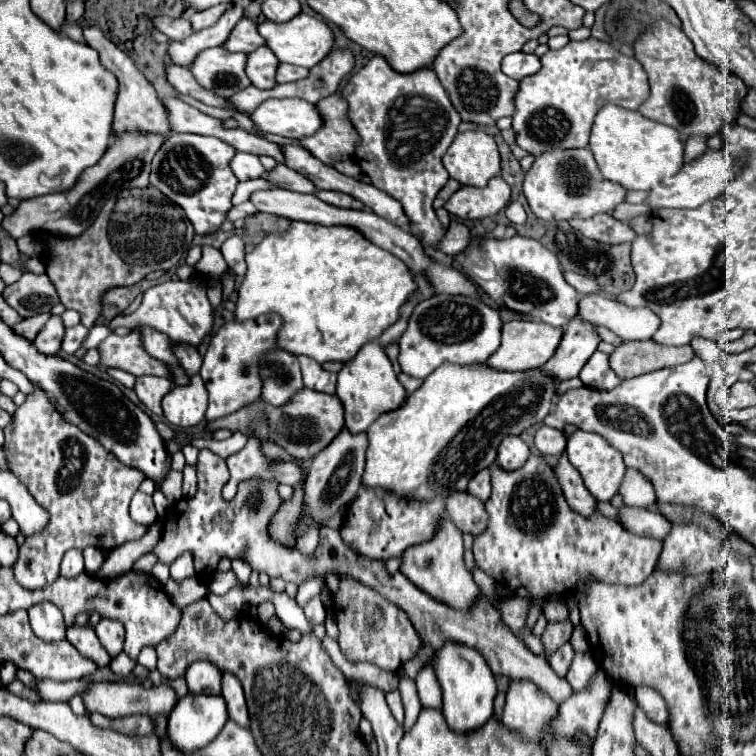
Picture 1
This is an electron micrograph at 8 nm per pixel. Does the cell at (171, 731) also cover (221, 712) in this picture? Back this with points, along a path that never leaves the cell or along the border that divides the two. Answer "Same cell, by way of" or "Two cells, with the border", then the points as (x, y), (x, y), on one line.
Same cell, by way of (218, 720)

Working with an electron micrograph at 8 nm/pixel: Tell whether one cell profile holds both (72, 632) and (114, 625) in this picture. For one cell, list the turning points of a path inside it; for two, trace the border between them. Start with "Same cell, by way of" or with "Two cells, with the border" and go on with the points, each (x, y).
Two cells, with the border (95, 628), (96, 634), (98, 635), (100, 642), (104, 645), (104, 648), (110, 653), (110, 656), (113, 657)

